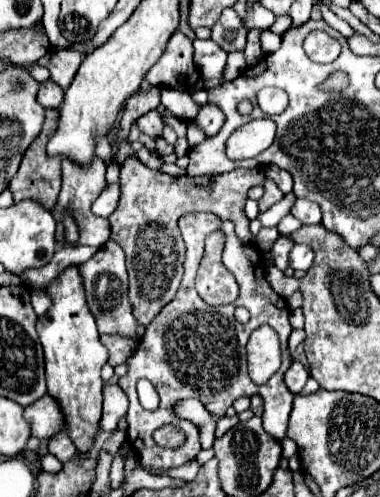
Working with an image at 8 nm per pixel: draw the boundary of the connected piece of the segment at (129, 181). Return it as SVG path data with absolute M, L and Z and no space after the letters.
M128 157L120 167L120 203L108 217L112 239L126 253L126 267L130 275L130 303L136 321L148 327L160 309L172 301L182 281L184 243L178 231L178 219L186 213L216 213L220 219L230 219L242 243L250 243L248 217L244 215L246 193L254 185L264 185L262 169L236 169L224 175L204 177L170 177L140 163L138 157Z

